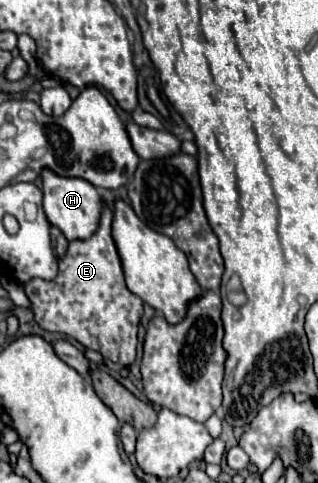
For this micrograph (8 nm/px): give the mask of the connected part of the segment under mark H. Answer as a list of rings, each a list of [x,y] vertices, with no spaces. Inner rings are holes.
[[[44,168],[40,172],[42,178],[42,192],[44,192],[44,212],[50,220],[50,224],[58,226],[68,240],[84,240],[92,236],[92,232],[98,228],[100,220],[100,194],[98,190],[88,184],[88,180],[80,178],[66,178],[58,176],[50,168]]]

